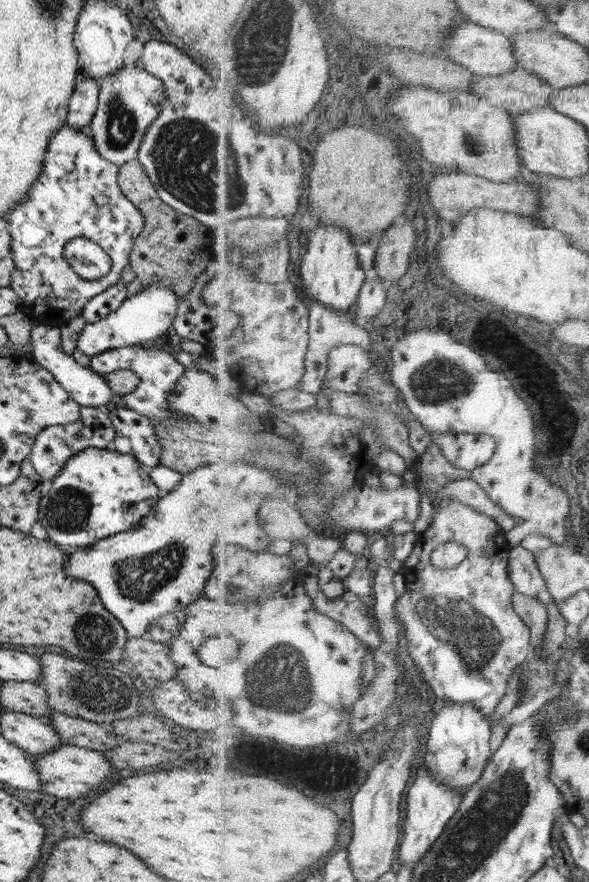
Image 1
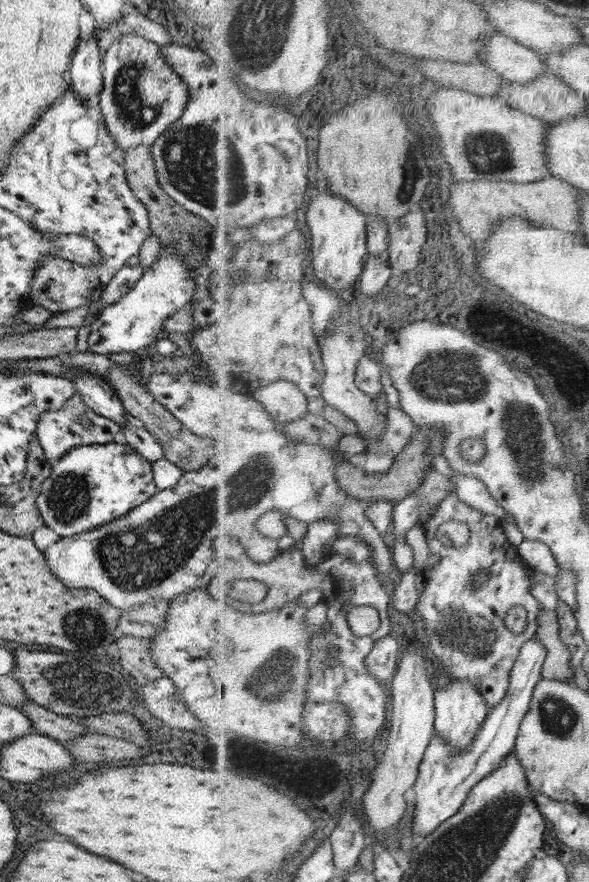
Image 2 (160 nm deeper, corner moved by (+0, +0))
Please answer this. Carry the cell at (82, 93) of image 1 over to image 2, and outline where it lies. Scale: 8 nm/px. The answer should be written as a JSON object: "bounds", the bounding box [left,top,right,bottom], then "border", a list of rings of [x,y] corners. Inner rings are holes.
{"bounds":[68,34,102,105],"border":[[[89,34],[73,50],[68,62],[70,87],[82,103],[90,105],[95,103],[102,84],[99,72],[102,57],[99,54],[99,42],[97,34]]]}

